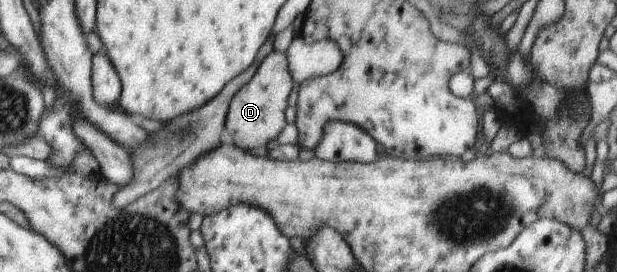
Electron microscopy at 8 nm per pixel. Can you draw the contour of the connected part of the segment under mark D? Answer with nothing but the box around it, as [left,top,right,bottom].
[224,51,294,152]

